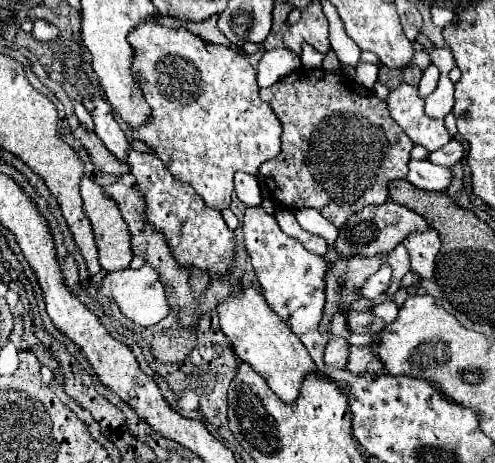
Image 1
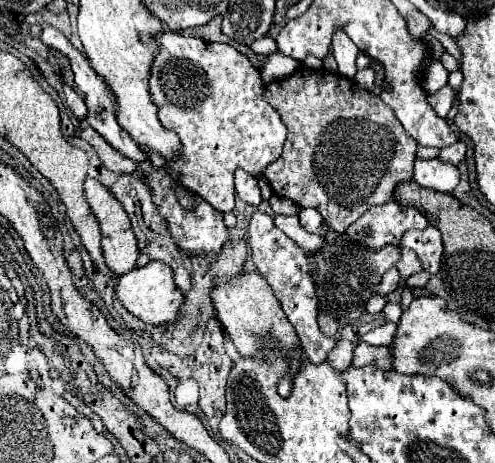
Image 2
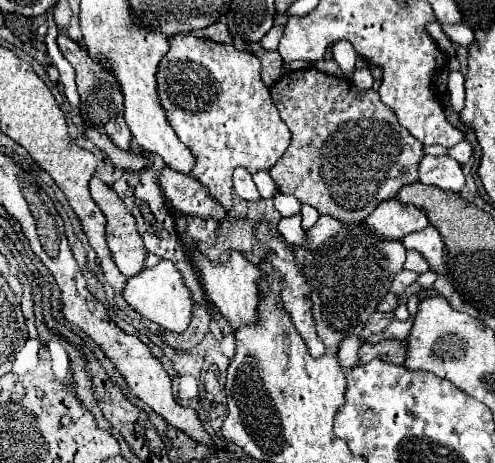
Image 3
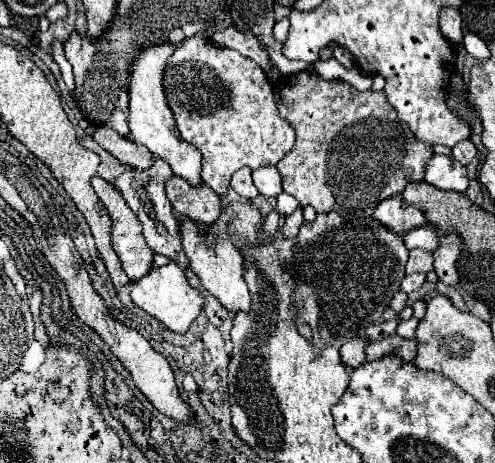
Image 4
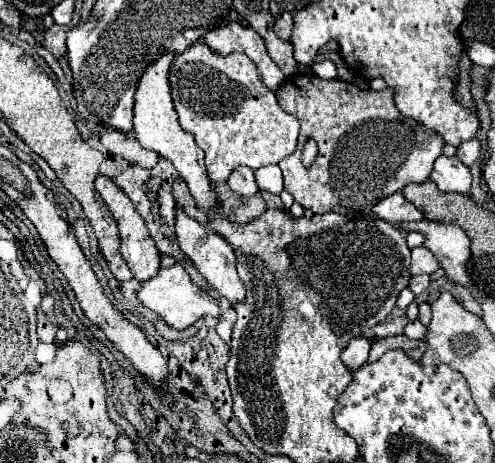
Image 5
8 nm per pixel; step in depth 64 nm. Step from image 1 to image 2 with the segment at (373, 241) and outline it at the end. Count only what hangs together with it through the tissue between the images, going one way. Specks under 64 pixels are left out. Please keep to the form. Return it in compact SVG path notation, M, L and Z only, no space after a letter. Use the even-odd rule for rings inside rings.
M390 200L372 206L360 220L348 226L346 236L368 248L384 248L386 244L400 244L400 238L408 230L424 230L426 226L428 220L420 210Z

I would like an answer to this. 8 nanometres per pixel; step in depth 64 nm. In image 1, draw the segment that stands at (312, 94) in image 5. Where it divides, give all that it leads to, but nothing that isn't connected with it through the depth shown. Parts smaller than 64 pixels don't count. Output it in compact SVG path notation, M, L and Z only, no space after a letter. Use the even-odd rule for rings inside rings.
M298 68L276 84L262 88L260 98L272 106L284 128L280 154L260 166L260 174L266 178L272 198L282 206L292 210L304 206L316 208L340 230L346 226L352 214L360 212L360 208L370 204L384 204L388 200L390 182L408 176L410 150L414 142L392 120L384 100L380 100L368 88L360 88L360 84L356 84L352 78L344 78L342 72L336 74L322 68Z

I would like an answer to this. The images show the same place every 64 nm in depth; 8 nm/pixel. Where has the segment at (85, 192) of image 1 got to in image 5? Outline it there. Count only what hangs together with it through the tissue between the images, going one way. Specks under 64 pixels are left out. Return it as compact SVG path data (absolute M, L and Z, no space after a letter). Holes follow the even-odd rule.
M98 176L96 178L96 190L100 192L100 196L104 198L104 202L108 204L108 208L110 208L110 212L112 212L112 216L116 218L116 222L118 222L118 230L120 230L120 252L122 252L122 256L124 256L124 260L128 262L128 266L132 268L132 272L134 272L134 276L138 278L138 280L150 280L152 276L156 276L156 272L160 270L160 252L156 250L156 244L152 242L152 236L148 234L148 228L146 228L146 222L142 220L142 216L136 212L136 208L134 208L134 204L128 200L128 196L116 186L116 182L112 180L112 178L108 178L108 176Z

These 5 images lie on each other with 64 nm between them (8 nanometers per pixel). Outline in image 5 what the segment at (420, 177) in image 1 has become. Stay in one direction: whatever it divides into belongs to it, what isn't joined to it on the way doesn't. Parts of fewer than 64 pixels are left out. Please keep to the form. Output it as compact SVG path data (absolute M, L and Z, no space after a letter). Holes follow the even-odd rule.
M440 156L434 164L432 182L436 182L436 186L442 192L458 192L458 194L468 194L470 186L472 186L472 174L470 168L460 164L460 160L448 158L448 156Z

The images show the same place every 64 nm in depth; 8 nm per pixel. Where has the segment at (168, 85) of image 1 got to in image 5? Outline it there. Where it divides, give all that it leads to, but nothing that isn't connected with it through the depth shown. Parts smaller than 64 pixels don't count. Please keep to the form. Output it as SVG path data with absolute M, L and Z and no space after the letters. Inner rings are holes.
M198 40L192 48L188 48L188 52L182 52L174 58L170 88L174 108L180 116L180 126L186 132L194 134L196 144L206 154L206 170L212 184L226 182L226 178L236 166L248 166L252 170L258 170L268 164L278 164L282 158L296 150L296 138L300 132L298 118L280 108L276 94L264 88L256 74L256 66L252 64L252 60L248 60L248 56L216 56L202 40Z

